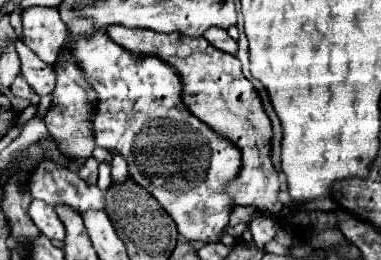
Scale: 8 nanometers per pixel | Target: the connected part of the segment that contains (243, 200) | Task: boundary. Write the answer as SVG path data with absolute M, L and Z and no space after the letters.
M108 27L108 35L112 41L116 41L120 47L132 51L132 55L136 57L160 57L162 61L168 61L176 73L182 79L182 101L184 105L188 105L188 111L192 115L196 115L200 121L206 121L210 129L214 129L216 133L220 133L220 137L224 139L232 139L232 143L240 149L242 153L242 167L240 173L236 175L236 179L232 179L226 185L226 193L232 197L234 205L244 205L244 207L256 207L262 213L272 213L272 217L276 219L284 219L288 215L292 215L292 209L282 205L278 201L278 191L280 191L280 181L278 181L278 171L274 169L272 161L270 161L270 141L272 141L272 123L270 117L266 115L260 95L254 89L254 85L242 75L242 65L234 55L228 55L224 51L218 51L216 47L212 47L204 37L198 39L190 39L184 37L180 33L156 33L150 29L128 29L128 27Z

